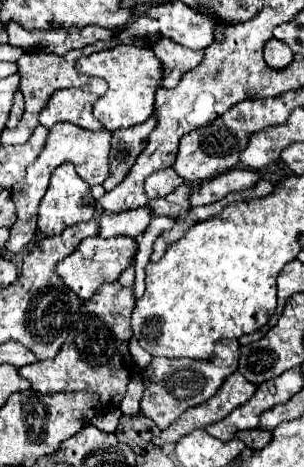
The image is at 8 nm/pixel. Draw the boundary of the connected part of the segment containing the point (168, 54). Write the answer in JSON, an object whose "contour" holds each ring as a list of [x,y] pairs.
{"contour":[[[160,39],[152,49],[160,59],[162,71],[164,71],[158,87],[176,87],[182,75],[198,67],[204,57],[202,51],[190,51],[186,47],[178,47],[178,43],[170,39]]]}

